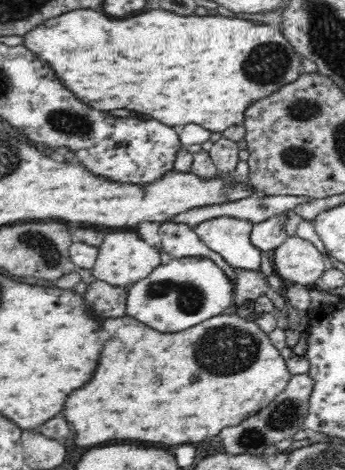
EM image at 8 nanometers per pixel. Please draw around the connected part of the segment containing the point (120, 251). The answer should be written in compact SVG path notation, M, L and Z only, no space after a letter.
M135 229L106 231L105 239L98 248L98 257L91 274L97 278L97 281L127 289L137 281L149 277L151 272L161 265L161 254L160 250L139 238Z

